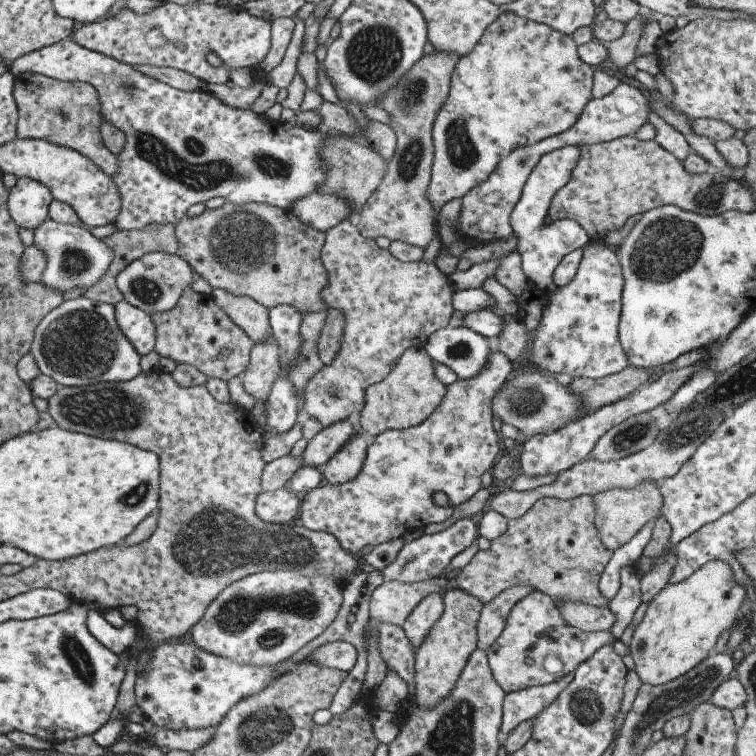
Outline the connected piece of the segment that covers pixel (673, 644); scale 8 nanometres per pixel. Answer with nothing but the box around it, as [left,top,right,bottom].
[629,561,745,684]

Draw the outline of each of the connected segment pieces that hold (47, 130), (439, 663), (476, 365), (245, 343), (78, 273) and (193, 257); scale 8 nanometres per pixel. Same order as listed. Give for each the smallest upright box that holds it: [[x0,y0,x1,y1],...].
[[12,73,117,177],[414,588,482,709],[422,325,495,381],[150,287,254,381],[32,217,113,293],[174,202,328,313]]

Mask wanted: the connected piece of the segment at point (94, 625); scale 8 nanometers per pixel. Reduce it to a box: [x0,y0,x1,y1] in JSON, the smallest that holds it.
[85,608,136,655]

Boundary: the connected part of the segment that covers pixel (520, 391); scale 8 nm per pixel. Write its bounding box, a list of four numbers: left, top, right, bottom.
[492,370,589,436]

